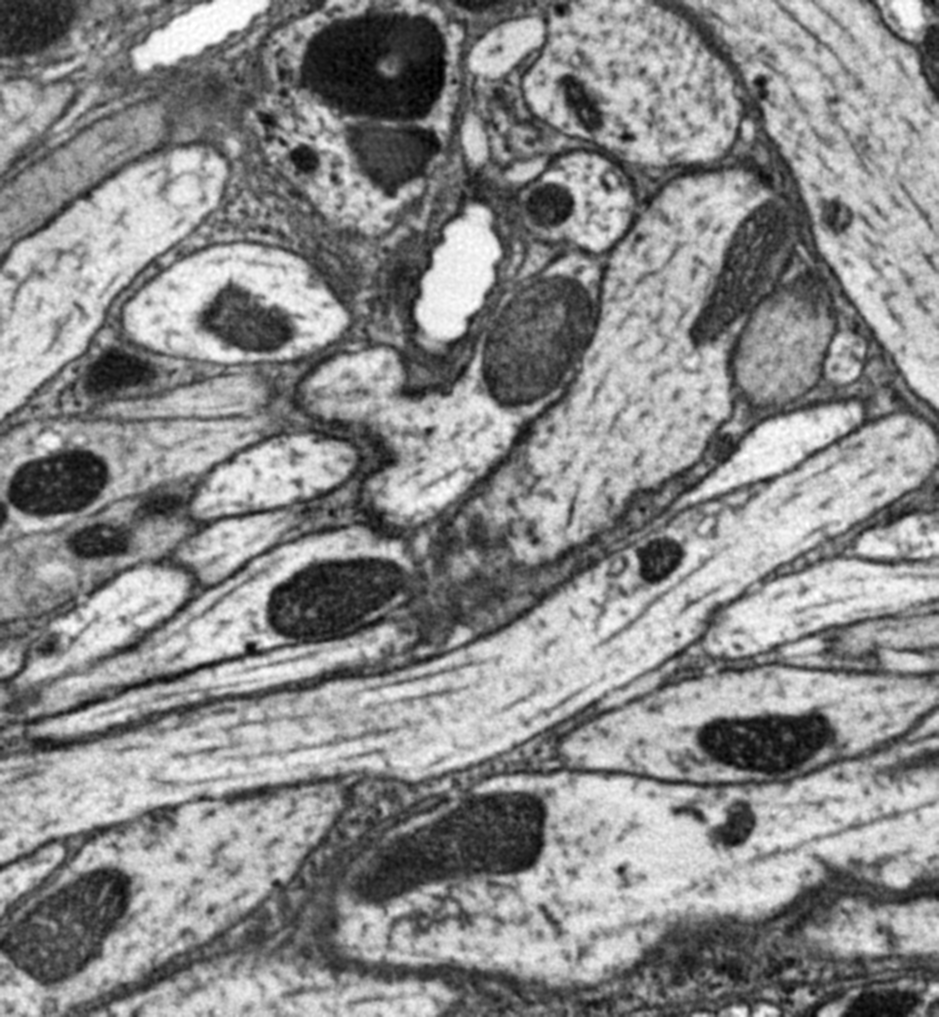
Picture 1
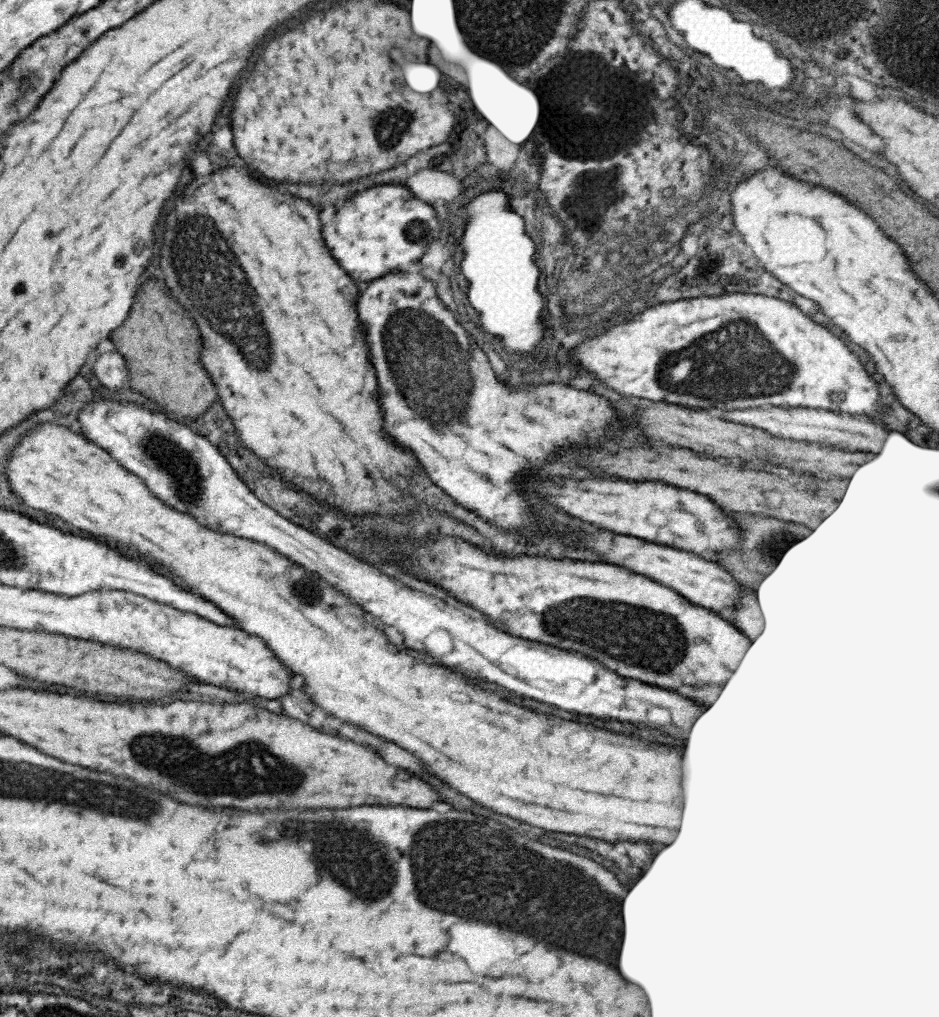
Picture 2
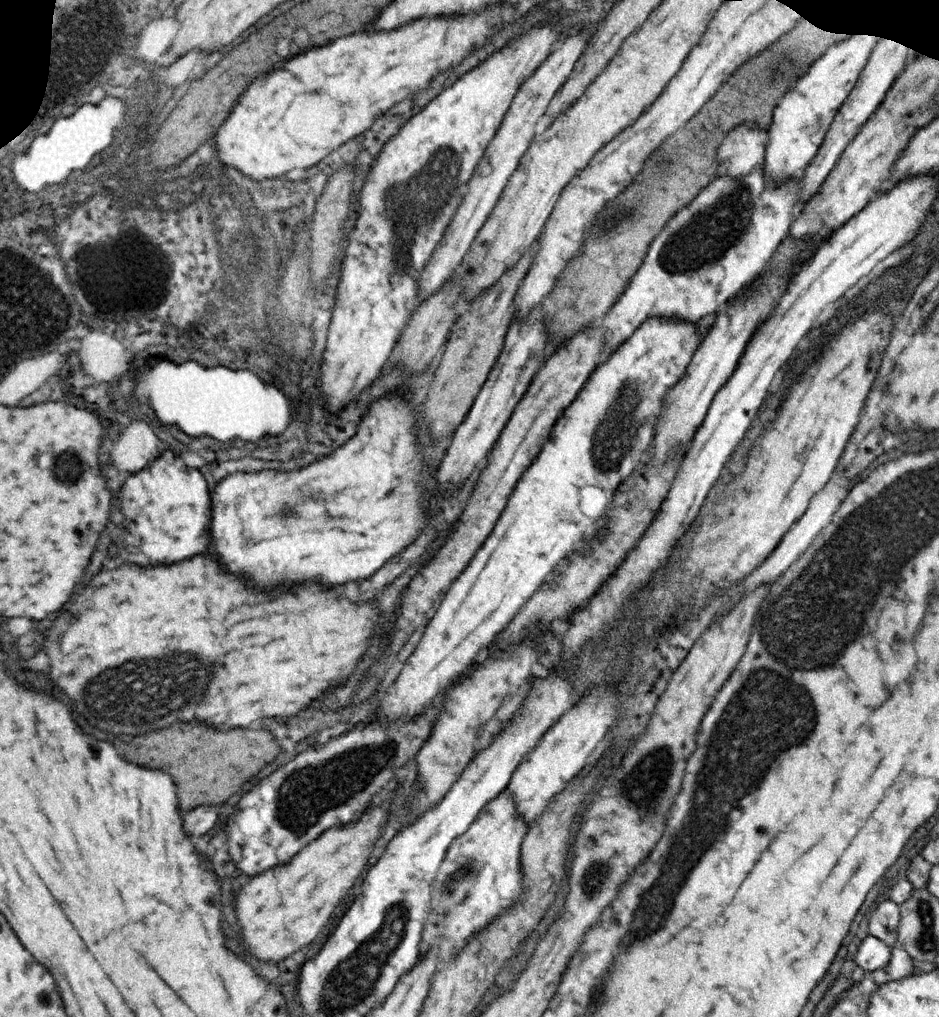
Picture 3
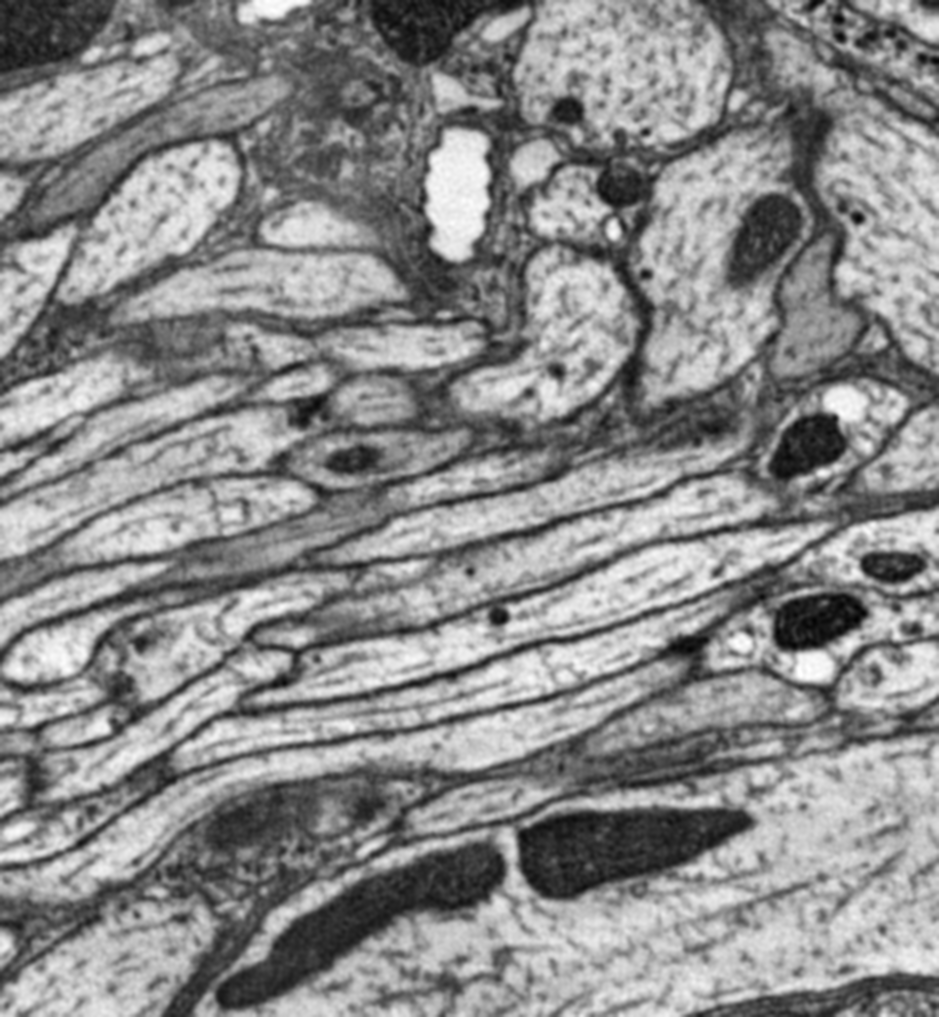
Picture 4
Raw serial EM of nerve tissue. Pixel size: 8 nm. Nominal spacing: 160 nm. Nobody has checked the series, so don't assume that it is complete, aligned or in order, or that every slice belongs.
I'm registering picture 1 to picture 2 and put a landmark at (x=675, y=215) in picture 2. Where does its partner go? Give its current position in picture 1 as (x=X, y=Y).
(x=305, y=170)

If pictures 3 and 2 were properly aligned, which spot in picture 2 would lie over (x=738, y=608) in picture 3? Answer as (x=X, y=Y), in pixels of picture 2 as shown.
(x=460, y=796)

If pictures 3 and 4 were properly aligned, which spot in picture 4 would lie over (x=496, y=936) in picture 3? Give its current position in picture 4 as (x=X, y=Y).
(x=866, y=670)

